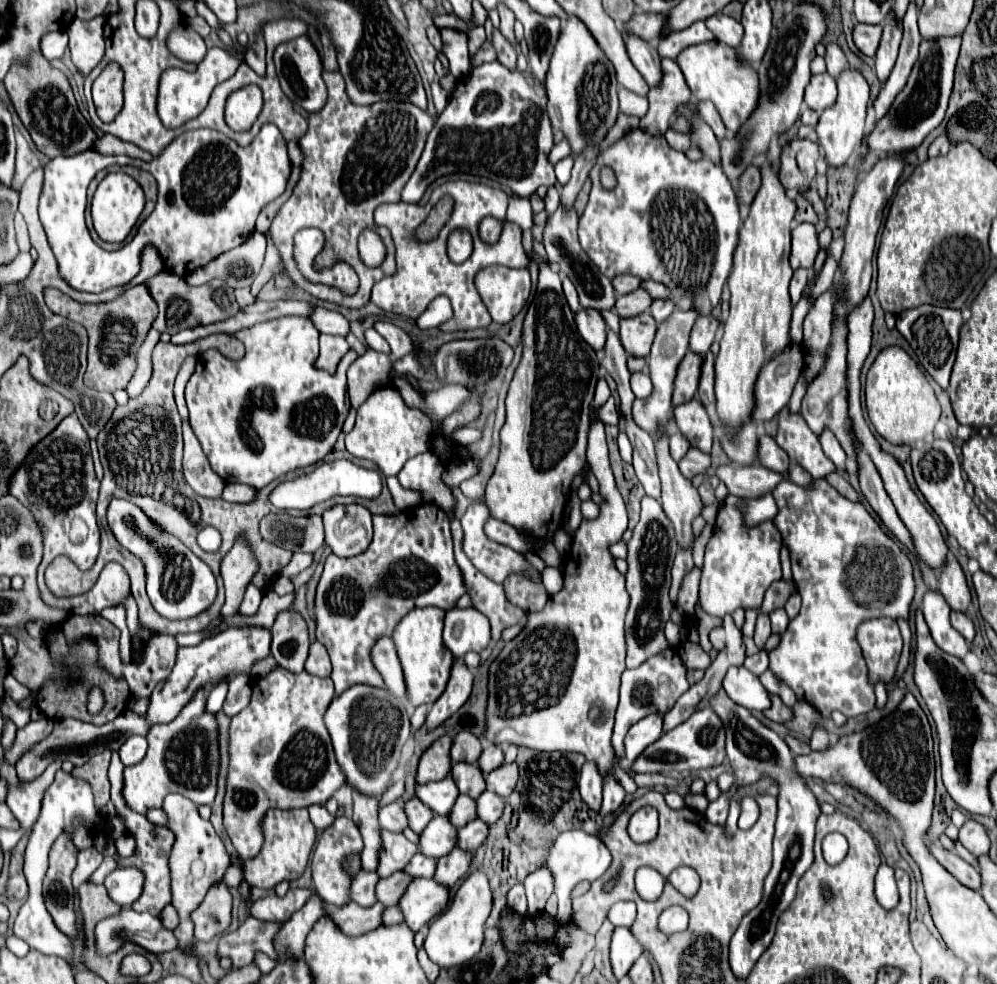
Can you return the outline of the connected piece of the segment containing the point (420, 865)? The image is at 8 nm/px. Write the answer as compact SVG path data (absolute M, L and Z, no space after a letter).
M414 855L410 863L404 867L404 873L410 877L432 877L434 875L434 861L436 859L426 859L424 855Z

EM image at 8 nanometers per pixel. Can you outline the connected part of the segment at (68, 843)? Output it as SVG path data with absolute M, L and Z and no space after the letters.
M62 833L50 849L50 869L44 877L44 901L56 927L68 937L76 935L74 917L74 889L70 875L76 867L78 849L70 833Z

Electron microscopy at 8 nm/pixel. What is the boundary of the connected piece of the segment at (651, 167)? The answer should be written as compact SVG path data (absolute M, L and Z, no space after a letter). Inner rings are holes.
M634 129L600 153L596 167L590 171L590 199L584 213L580 215L580 245L600 269L600 273L604 273L608 279L628 273L640 279L664 283L682 311L696 309L700 315L710 315L710 311L720 301L722 285L730 275L732 253L738 243L742 219L740 211L736 209L736 195L722 167L710 163L710 159L690 161L682 151L674 151L666 139L664 149L660 147L662 139ZM602 167L610 167L616 175L616 187L612 191L604 189L600 183Z

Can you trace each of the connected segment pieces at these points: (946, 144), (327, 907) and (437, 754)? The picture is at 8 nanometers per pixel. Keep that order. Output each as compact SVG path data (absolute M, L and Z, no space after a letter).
M940 135L932 141L932 145L930 145L930 151L928 151L928 155L930 157L938 157L938 155L946 155L950 150L951 143L947 137L947 135Z
M322 901L324 907L324 917L328 917L330 921L334 921L334 925L344 933L344 935L362 935L368 933L370 929L382 925L380 915L384 911L384 907L380 903L376 903L370 909L358 907L356 903L344 903L344 905L332 905Z
M442 735L436 739L420 757L418 771L416 771L416 783L430 783L440 781L450 775L450 743L452 739L448 735Z

